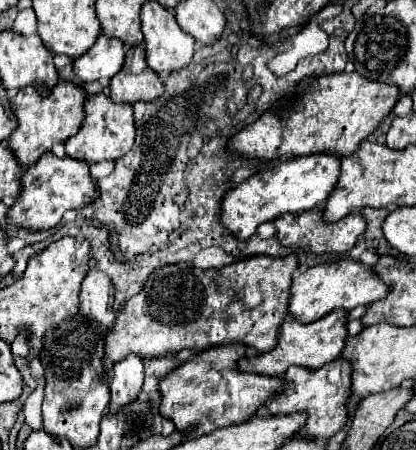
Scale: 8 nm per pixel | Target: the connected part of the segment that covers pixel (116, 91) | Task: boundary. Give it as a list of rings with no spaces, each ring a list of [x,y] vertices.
[[[134,45],[126,49],[126,63],[120,73],[110,81],[110,99],[114,103],[156,101],[164,93],[164,85],[158,81],[158,73],[152,71],[144,57],[144,47]]]

